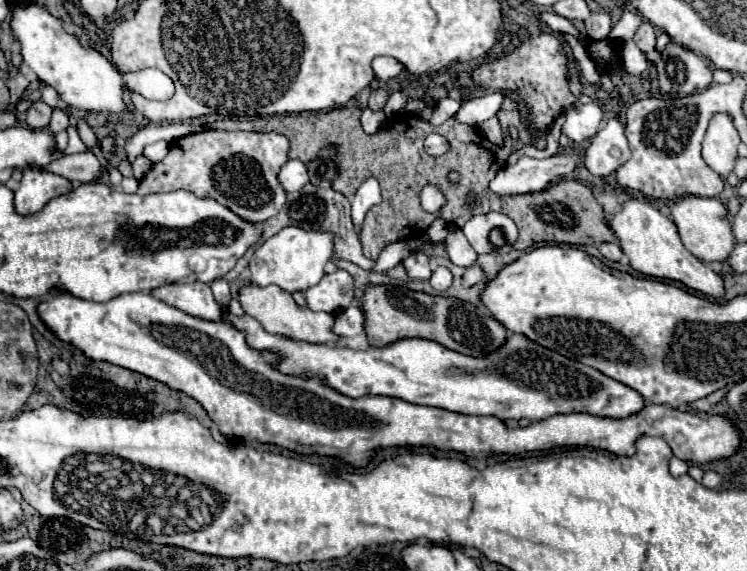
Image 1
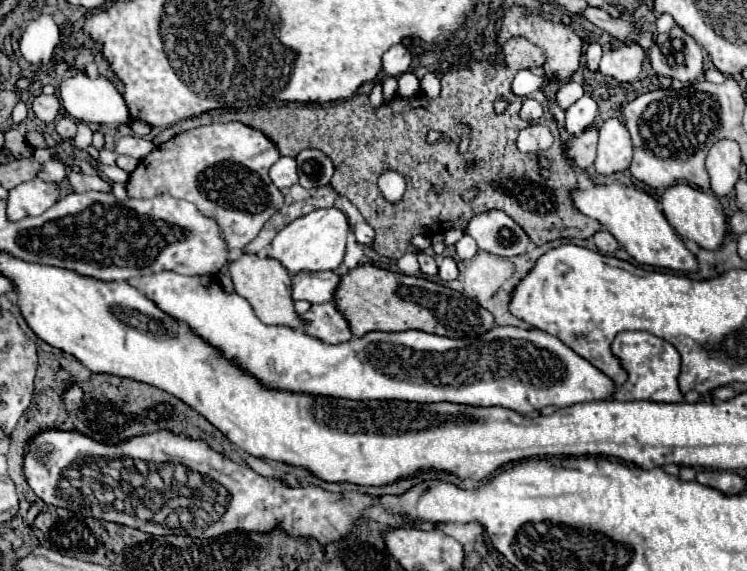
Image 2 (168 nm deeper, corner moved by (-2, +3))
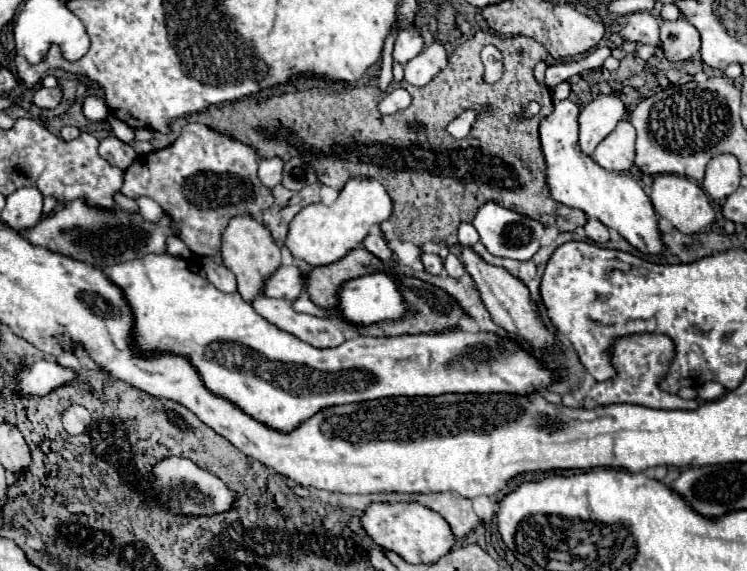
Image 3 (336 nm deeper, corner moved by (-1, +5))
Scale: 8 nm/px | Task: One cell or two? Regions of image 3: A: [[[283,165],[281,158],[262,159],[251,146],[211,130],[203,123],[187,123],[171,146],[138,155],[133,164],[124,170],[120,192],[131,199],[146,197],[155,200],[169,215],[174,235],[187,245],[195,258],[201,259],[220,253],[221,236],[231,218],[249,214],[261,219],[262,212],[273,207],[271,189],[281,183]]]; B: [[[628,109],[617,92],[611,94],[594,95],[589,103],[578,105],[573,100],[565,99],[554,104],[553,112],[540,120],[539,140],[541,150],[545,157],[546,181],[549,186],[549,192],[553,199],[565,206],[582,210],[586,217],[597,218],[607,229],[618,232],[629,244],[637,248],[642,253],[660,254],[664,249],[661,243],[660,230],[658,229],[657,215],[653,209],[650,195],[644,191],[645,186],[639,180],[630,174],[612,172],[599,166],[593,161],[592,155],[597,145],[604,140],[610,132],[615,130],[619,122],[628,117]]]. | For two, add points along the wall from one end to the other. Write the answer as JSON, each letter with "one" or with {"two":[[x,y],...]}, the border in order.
{"A":{"two":[[262,159],[258,163],[256,176],[270,189]]},"B":{"two":[[580,105],[577,118],[577,142],[578,146],[591,157]]}}

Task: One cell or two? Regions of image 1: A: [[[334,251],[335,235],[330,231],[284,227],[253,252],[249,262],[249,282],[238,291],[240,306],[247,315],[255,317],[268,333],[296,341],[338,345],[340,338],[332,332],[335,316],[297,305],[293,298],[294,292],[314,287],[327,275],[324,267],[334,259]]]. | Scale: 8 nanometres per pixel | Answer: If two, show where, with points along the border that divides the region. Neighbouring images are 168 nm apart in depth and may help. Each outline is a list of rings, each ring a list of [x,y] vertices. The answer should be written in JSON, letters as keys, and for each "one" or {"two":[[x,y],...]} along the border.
{"A":{"two":[[249,282],[254,282],[260,286],[275,283],[292,294]]}}

